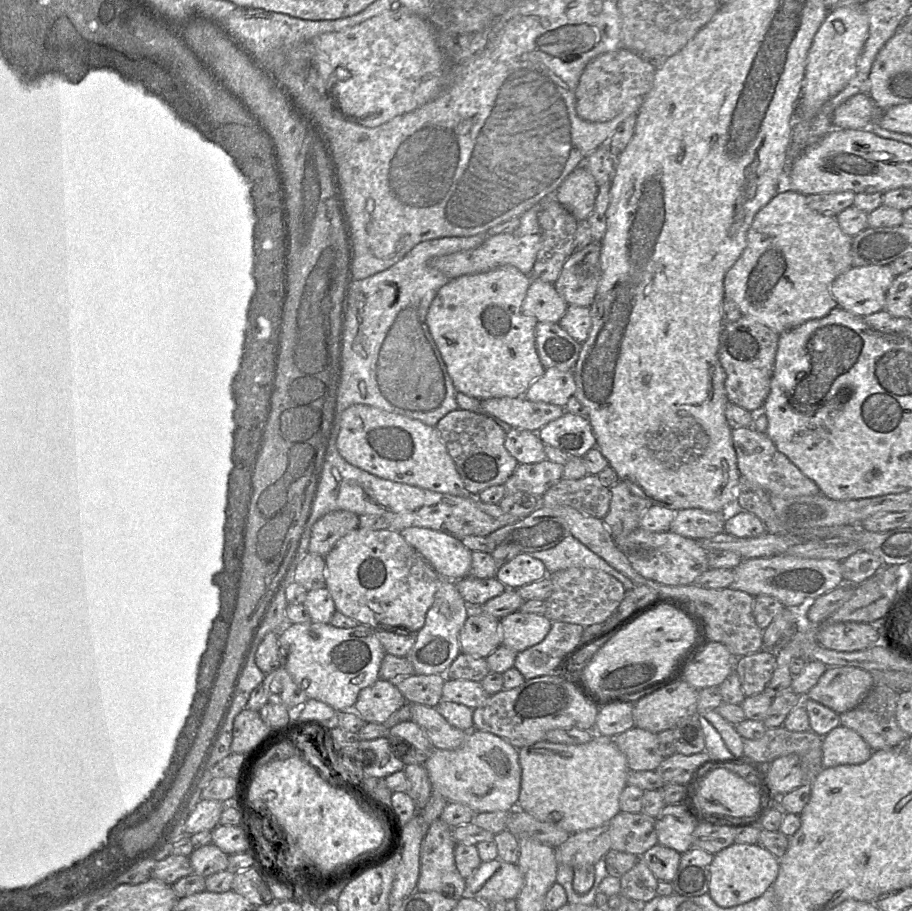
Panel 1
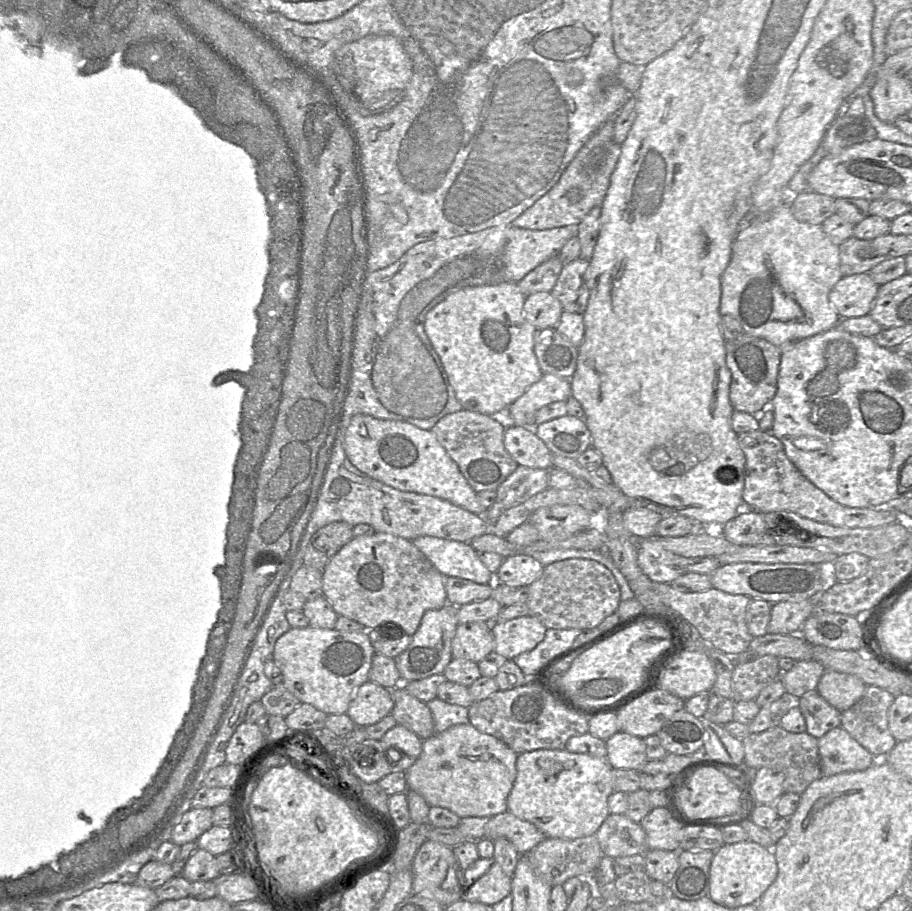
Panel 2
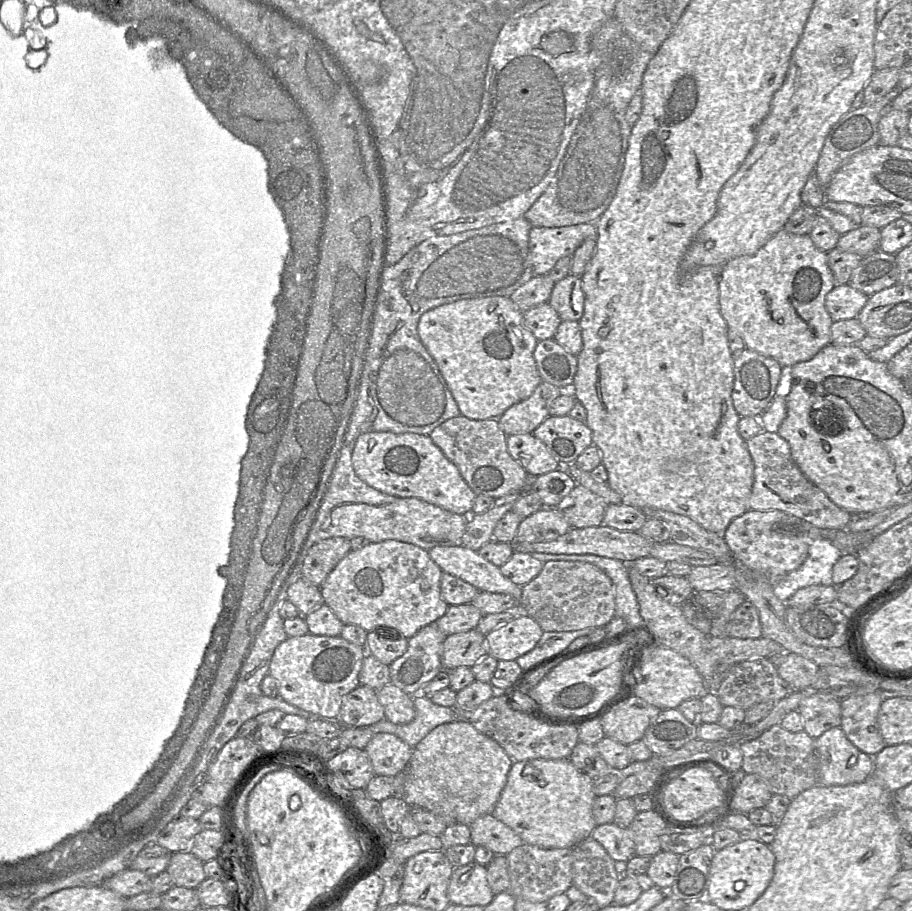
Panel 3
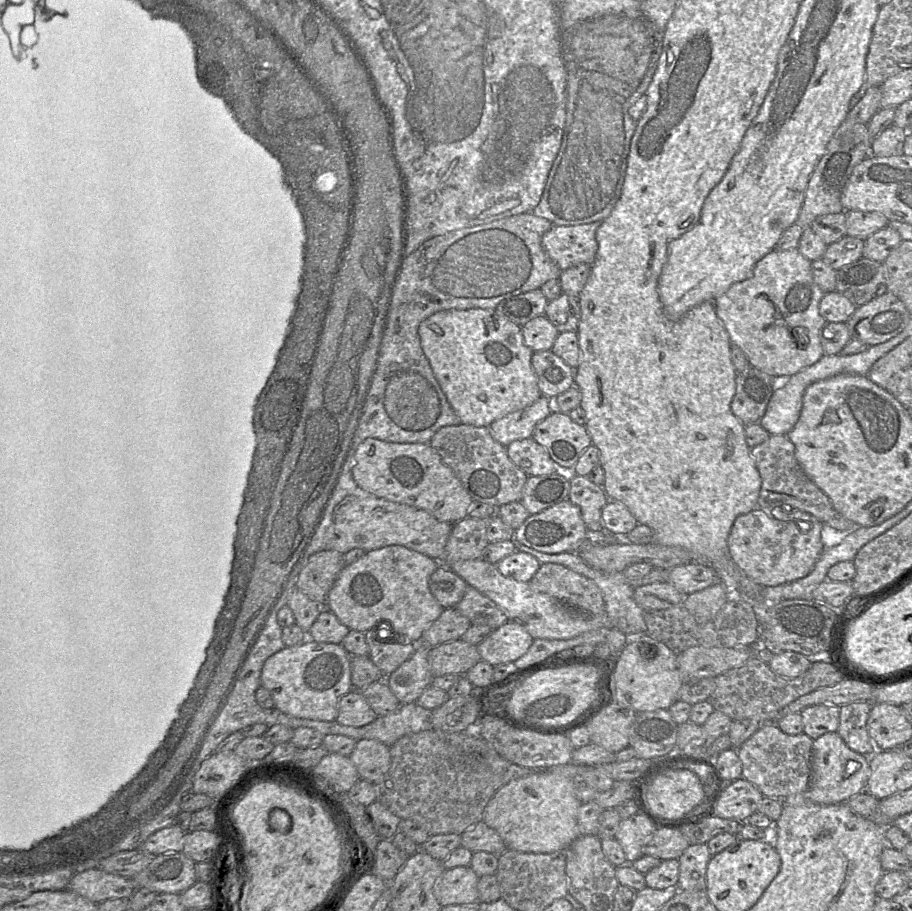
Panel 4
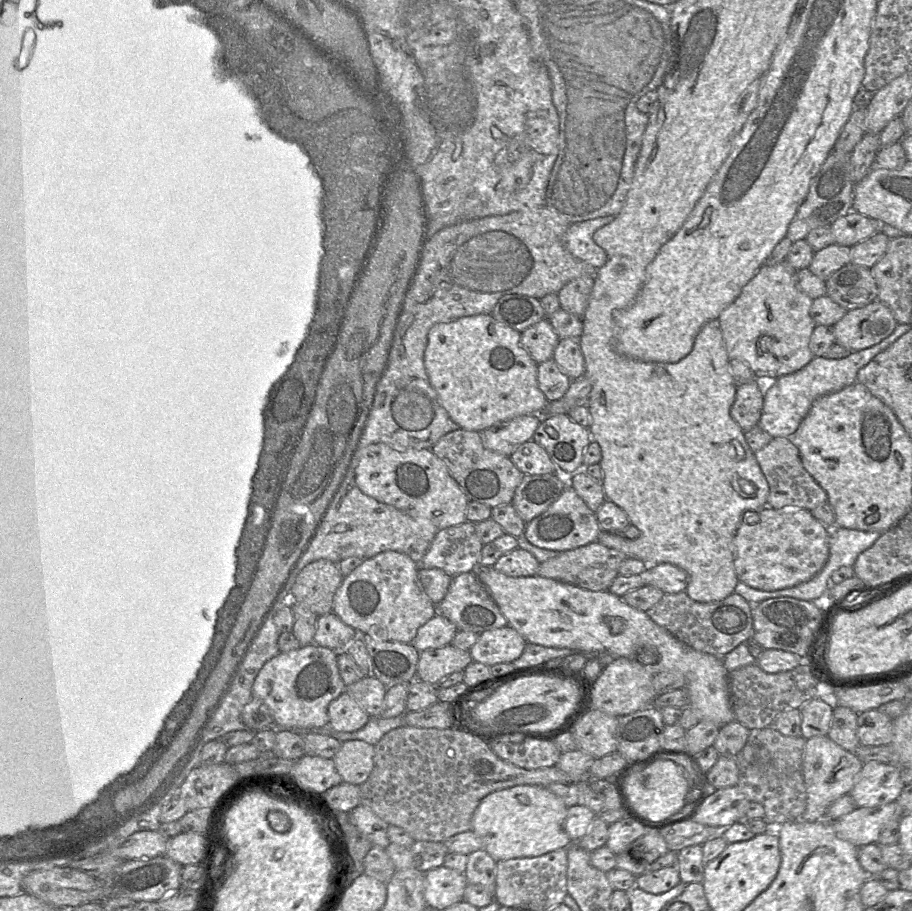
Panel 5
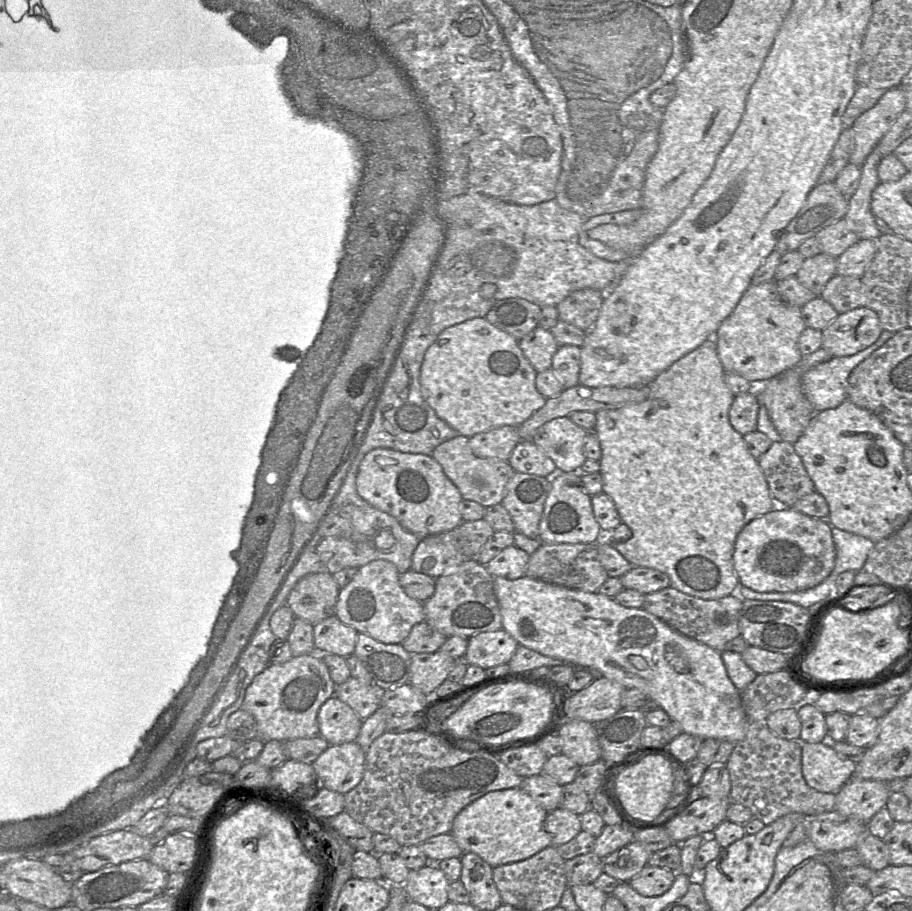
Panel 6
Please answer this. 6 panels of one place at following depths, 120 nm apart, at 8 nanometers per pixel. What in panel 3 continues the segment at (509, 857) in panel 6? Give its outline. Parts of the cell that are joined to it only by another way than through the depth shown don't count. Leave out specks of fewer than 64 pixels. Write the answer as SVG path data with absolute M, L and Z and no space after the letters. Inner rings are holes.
M530 759L513 762L492 814L509 826L523 843L542 848L574 848L596 828L593 779L568 759Z

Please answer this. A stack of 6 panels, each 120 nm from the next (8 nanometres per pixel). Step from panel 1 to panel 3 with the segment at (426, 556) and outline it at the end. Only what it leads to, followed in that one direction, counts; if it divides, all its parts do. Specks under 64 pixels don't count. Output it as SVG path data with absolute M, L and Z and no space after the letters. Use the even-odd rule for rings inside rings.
M463 545L437 546L429 550L429 555L443 572L472 584L480 592L509 594L521 602L523 586L513 583L477 551Z

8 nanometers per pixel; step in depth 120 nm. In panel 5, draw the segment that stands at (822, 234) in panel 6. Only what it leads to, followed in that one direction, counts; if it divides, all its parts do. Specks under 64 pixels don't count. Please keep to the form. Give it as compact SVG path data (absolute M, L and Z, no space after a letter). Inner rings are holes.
M850 211L831 224L834 244L853 247L859 242L871 237L880 229L880 222L864 216L856 211Z

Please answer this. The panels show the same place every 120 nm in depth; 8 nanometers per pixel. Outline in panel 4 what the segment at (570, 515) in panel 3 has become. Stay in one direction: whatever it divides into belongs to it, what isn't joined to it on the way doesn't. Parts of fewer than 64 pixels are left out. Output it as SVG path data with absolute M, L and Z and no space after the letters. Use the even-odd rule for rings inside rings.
M570 472L570 491L568 499L578 506L582 519L589 532L603 529L602 511L610 500L603 486L596 485L586 476Z

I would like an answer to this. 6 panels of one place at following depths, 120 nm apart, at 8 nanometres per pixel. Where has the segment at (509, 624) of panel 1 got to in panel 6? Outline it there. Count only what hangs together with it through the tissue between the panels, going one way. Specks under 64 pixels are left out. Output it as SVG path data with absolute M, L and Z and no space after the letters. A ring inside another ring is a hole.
M504 629L481 632L468 639L463 660L486 670L509 663L519 645Z

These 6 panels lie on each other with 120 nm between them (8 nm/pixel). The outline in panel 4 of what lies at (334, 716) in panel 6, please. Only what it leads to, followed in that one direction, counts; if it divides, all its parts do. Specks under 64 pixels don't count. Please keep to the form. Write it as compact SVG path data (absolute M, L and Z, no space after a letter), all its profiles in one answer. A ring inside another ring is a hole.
M352 689L342 696L338 703L338 715L336 721L345 726L362 727L374 721L377 714L361 692Z

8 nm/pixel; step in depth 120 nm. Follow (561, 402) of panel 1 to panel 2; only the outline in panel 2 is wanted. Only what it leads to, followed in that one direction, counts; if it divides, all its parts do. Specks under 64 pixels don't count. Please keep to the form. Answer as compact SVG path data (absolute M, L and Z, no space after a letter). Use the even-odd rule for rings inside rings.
M543 374L522 396L506 410L508 421L513 426L533 428L535 413L545 405L566 401L571 396L570 380L553 374Z

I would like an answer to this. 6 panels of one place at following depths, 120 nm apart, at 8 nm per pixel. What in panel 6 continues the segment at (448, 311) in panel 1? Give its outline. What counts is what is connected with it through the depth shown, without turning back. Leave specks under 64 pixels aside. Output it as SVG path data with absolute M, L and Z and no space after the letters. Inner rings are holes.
M473 318L443 330L427 349L420 371L422 395L438 417L459 435L471 438L502 426L519 426L546 403L535 386L537 372L524 357L518 342L485 318Z

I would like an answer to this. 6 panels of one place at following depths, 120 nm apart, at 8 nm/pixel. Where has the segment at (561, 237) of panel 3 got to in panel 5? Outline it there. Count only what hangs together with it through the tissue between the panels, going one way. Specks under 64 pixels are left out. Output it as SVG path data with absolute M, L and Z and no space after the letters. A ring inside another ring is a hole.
M610 215L570 224L563 236L563 244L567 251L594 268L599 269L604 266L607 254L595 243L593 235L595 231L612 222L615 216Z

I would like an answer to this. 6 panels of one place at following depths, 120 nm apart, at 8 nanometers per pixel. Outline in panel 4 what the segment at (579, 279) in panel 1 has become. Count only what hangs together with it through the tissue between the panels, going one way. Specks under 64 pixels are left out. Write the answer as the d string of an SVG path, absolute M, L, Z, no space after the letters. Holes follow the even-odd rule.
M562 293L558 298L548 302L544 315L559 333L577 332L580 321L578 298Z

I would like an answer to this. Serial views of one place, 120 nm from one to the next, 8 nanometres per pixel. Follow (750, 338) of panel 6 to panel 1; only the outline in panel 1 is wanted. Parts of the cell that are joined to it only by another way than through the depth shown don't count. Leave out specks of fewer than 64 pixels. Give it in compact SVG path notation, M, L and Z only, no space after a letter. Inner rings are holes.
M793 190L785 191L782 193L777 193L755 216L748 234L747 234L747 244L742 252L741 256L737 259L735 264L728 270L724 278L724 296L725 299L730 299L734 301L742 315L750 316L756 319L761 324L770 328L772 331L778 335L785 331L791 330L804 322L812 319L819 319L838 306L836 300L831 294L831 285L834 280L840 276L842 273L846 272L849 268L853 266L852 260L852 238L851 236L845 234L834 216L826 216L815 212L809 208L807 204L806 195L795 192Z

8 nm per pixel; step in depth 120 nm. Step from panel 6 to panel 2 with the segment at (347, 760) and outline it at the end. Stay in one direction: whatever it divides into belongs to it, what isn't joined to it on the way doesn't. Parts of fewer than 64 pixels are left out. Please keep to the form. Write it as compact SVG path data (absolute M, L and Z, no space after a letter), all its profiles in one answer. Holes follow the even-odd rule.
M397 724L386 732L380 742L384 750L396 748L401 753L398 763L392 764L392 771L406 772L421 754L423 740L406 727Z

